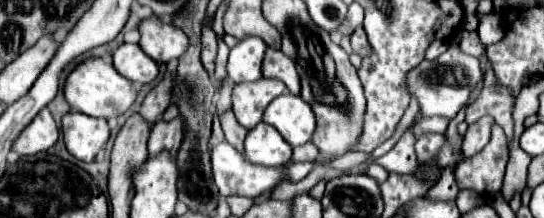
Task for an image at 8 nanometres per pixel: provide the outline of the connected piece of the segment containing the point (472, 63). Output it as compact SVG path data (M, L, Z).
M452 44L444 54L440 54L436 60L422 60L416 68L412 68L406 74L406 88L412 98L418 100L422 118L430 116L444 116L454 118L458 110L466 104L470 90L480 80L480 62L474 56L466 56L458 50L456 44Z

